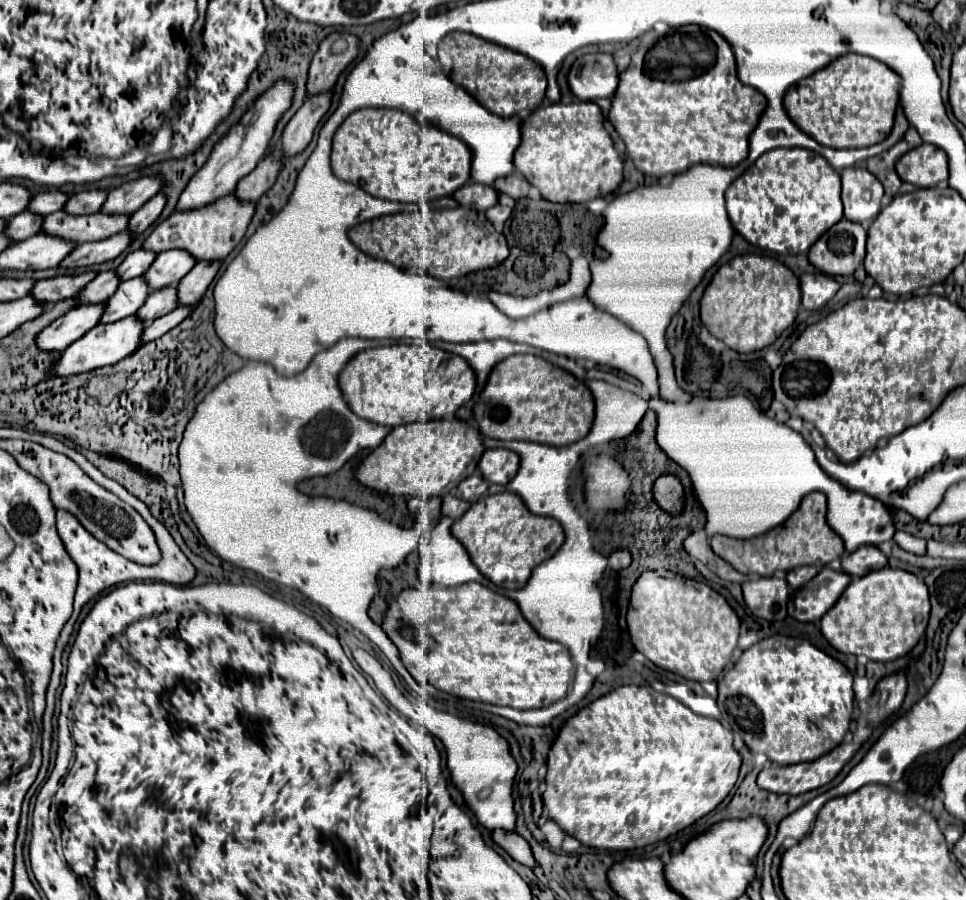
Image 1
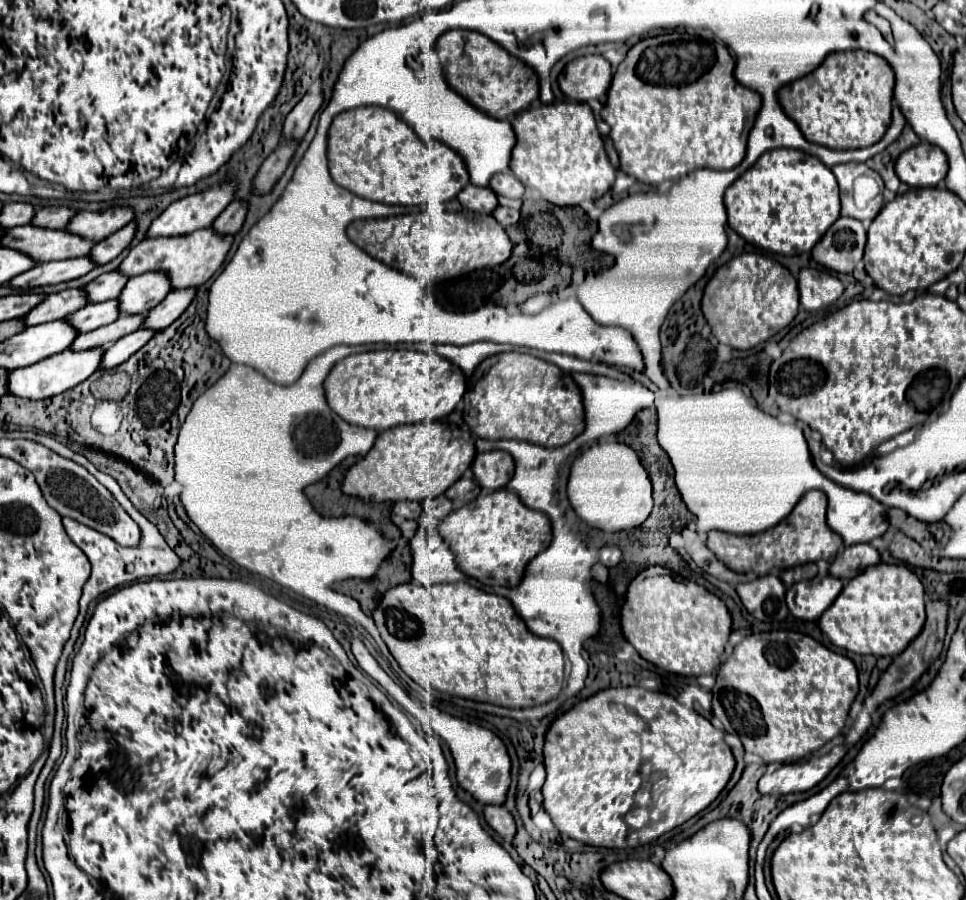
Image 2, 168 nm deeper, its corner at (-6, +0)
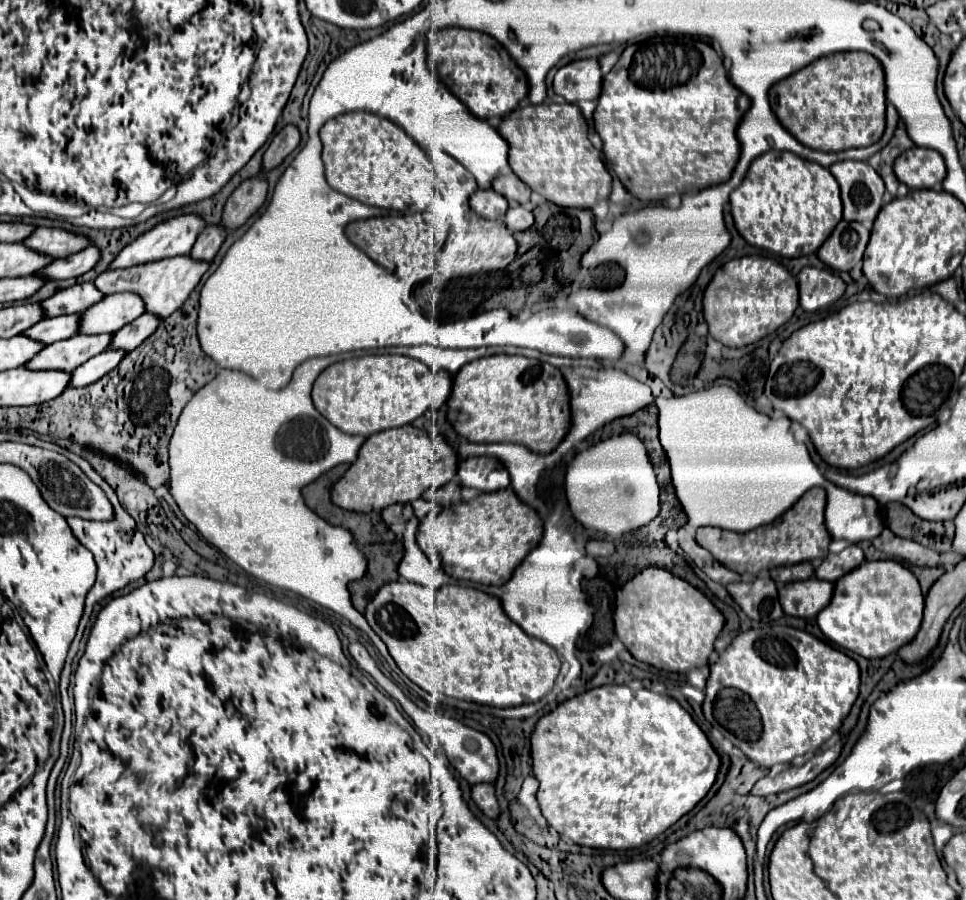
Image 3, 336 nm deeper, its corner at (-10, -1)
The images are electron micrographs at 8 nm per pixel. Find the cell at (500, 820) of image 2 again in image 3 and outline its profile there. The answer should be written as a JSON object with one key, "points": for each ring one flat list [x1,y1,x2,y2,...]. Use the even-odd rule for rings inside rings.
{"points":[[479,783,471,787,471,799,479,805,481,811,485,811,485,815,489,817,497,817,499,815,499,805,495,801,495,789,489,783]]}

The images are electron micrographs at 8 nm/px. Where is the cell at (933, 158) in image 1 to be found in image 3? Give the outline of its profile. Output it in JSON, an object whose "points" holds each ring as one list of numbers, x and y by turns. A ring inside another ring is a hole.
{"points":[[911,147,895,163,895,175,909,189,937,189,945,179,947,167,943,157,933,149]]}

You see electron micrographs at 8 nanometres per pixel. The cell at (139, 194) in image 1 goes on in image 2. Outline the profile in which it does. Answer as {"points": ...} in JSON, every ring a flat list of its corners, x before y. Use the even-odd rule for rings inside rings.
{"points":[[115,206,97,212,79,212,69,224,67,230,91,240,103,240,129,224,133,220,131,206]]}

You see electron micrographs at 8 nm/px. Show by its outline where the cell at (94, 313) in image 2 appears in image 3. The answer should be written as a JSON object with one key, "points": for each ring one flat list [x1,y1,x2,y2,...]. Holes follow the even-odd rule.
{"points":[[61,315,57,319,43,319,41,323,35,323,29,327,29,331,23,331,29,339,37,339,39,343,55,343,61,339,69,339,69,335,77,335,77,321,79,315]]}

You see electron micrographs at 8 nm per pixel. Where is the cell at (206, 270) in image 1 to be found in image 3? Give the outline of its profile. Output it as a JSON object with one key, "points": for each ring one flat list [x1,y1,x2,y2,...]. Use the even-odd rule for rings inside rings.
{"points":[[141,315,137,317,133,323,121,327,121,331,113,333,109,349,113,351,133,351,135,347,139,347,159,325,161,321,155,315]]}

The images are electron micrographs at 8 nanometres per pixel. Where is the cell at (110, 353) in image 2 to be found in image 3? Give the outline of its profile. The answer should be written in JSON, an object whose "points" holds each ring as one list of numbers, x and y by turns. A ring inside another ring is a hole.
{"points":[[103,351,97,357,85,361,81,367,71,371,69,387,87,387,87,385,99,381,103,375,107,375,111,369,115,369,119,365,123,355,125,355,123,351]]}

